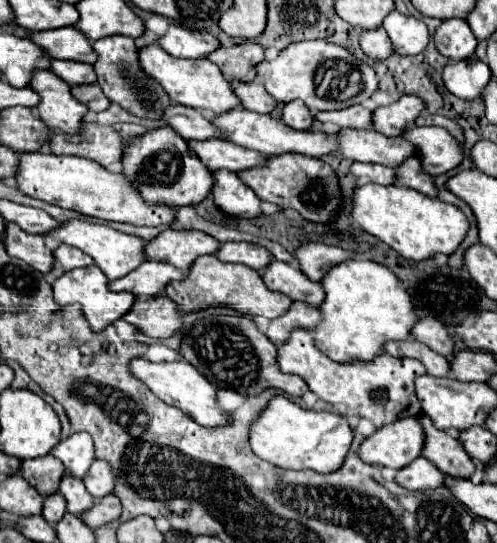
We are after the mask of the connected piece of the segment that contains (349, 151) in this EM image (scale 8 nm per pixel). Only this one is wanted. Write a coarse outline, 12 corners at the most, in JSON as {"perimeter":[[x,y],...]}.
{"perimeter":[[341,130],[339,156],[389,168],[415,156],[405,138]]}

